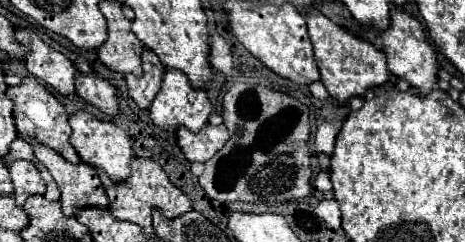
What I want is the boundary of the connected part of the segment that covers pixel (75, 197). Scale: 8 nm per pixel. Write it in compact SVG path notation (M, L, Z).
M32 145L32 149L34 155L46 165L60 189L60 205L64 217L76 217L78 209L84 207L108 207L108 199L96 169L86 163L72 165L58 153L52 153L52 149L46 149L46 145Z

